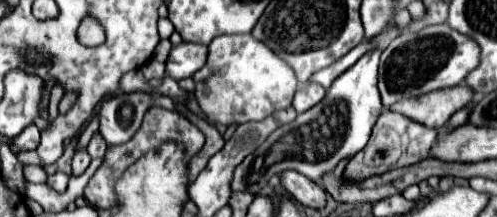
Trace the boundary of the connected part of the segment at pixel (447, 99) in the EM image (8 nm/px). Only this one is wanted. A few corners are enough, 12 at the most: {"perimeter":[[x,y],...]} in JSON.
{"perimeter":[[467,85],[437,89],[389,111],[439,129],[471,99]]}

